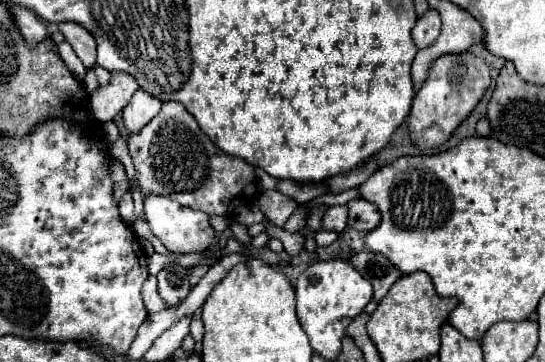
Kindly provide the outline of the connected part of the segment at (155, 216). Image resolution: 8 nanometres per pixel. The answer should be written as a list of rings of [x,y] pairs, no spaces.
[[[160,195],[144,197],[142,203],[144,203],[146,223],[150,225],[152,233],[166,245],[168,251],[174,251],[174,253],[200,253],[200,251],[210,247],[210,243],[214,239],[214,229],[210,227],[206,213],[188,209],[188,207],[180,205],[178,201],[172,201],[170,197],[160,197]]]

